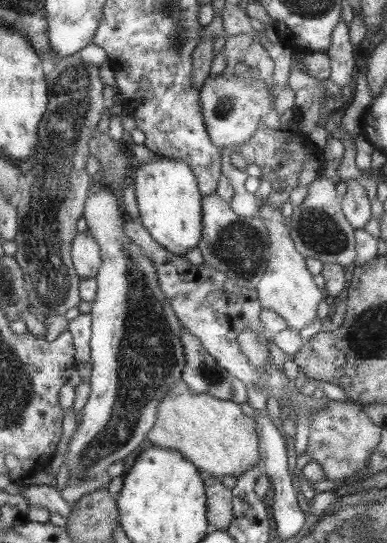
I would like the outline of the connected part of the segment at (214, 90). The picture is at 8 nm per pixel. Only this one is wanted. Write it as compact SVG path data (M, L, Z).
M209 74L201 88L201 108L212 141L220 148L231 146L237 149L243 145L260 128L261 119L272 111L275 98L276 94L261 81L237 77L225 79L222 75Z

